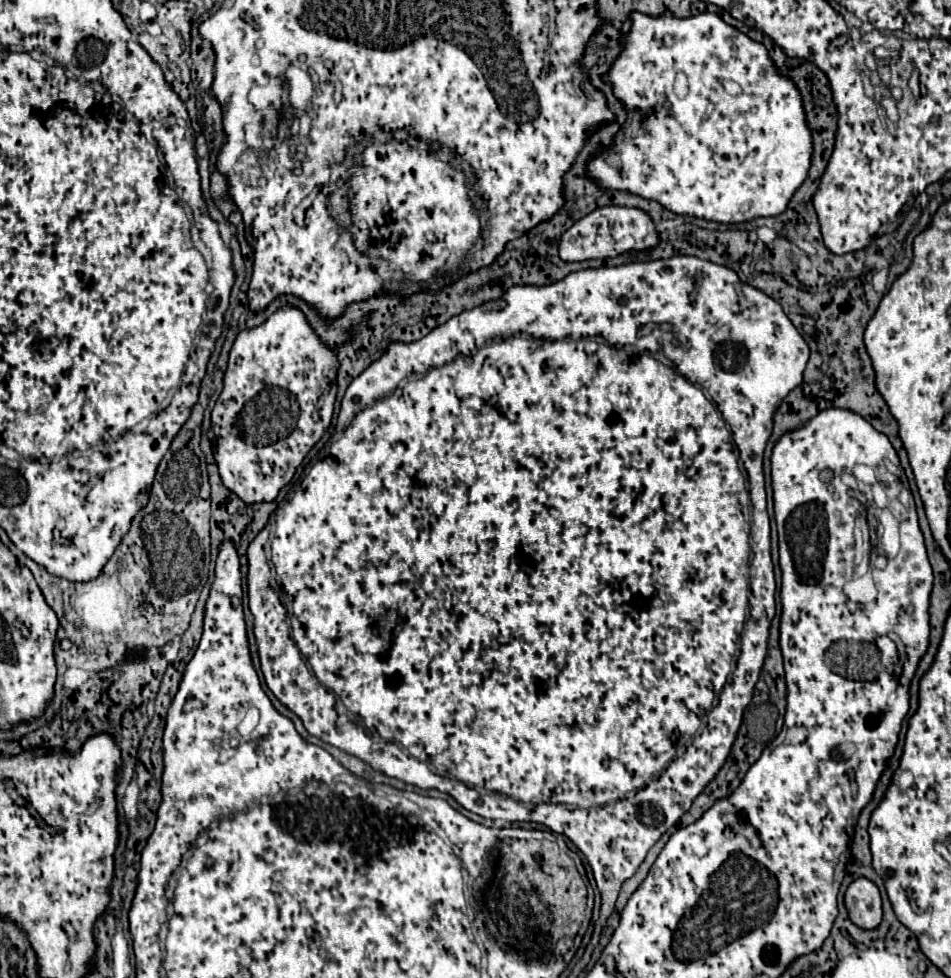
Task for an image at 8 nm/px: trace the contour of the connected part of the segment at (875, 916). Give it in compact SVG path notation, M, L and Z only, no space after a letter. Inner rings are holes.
M866 878L854 880L846 890L846 908L850 920L864 930L874 930L882 922L882 898L874 882Z

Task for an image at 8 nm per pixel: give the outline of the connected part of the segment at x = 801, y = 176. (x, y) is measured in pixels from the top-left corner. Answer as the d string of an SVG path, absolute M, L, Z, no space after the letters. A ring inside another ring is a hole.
M632 12L632 30L630 30L630 34L622 36L622 44L624 44L624 50L622 50L618 62L604 76L604 80L612 82L616 98L620 98L624 102L624 106L628 108L628 122L622 126L620 134L616 136L614 148L600 152L588 164L588 174L594 180L598 180L598 184L606 190L610 190L610 188L612 190L626 190L626 192L638 194L638 196L648 198L648 200L658 200L664 208L668 208L676 214L698 216L698 218L714 220L714 222L744 222L744 220L752 220L758 216L782 214L786 210L792 194L806 180L806 174L810 168L810 156L812 156L812 136L810 136L810 130L808 130L806 120L804 120L804 108L802 108L802 100L800 100L796 86L792 84L790 78L778 74L776 66L768 58L766 48L762 44L750 40L748 36L744 36L740 30L728 26L718 14L710 14L710 12L692 16L692 18L680 18L680 20L674 18L670 12L666 12L660 18L650 18L646 14ZM678 72L684 72L688 78L688 94L684 98L678 98L674 94L674 78ZM720 80L734 80L736 84L740 84L742 92L738 96L728 94L722 88Z

